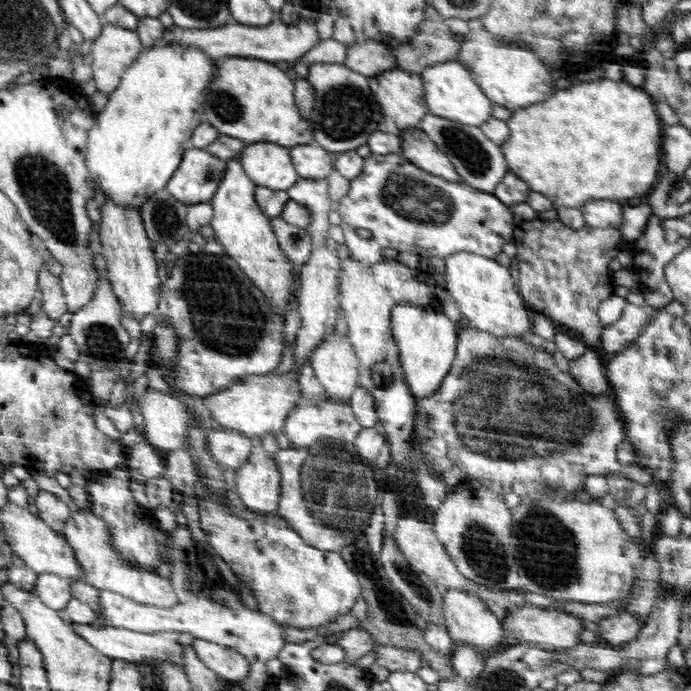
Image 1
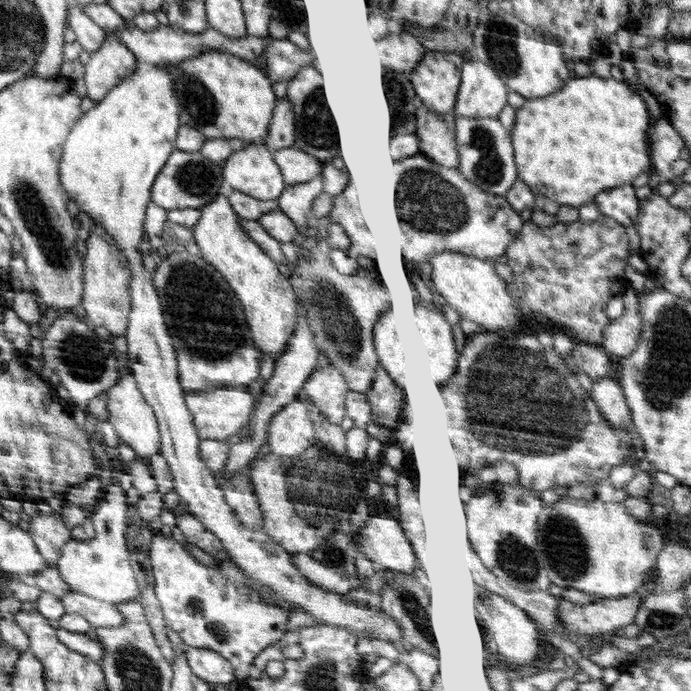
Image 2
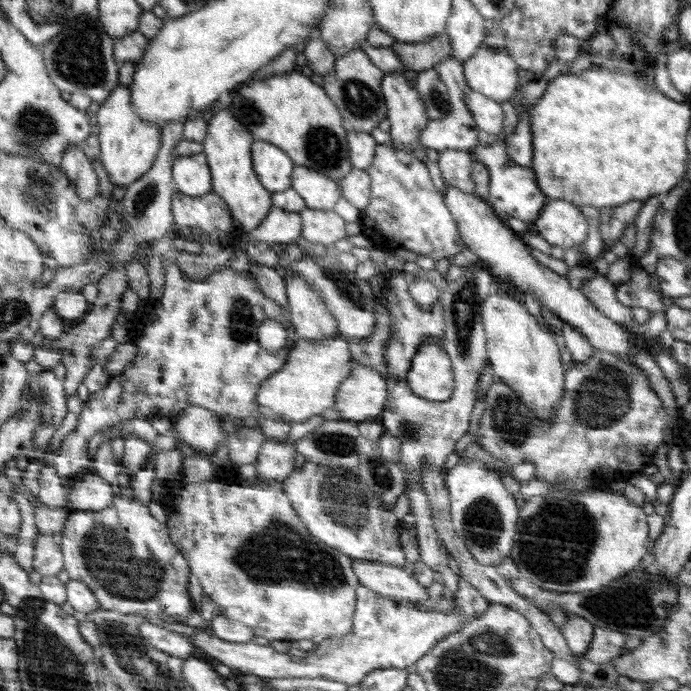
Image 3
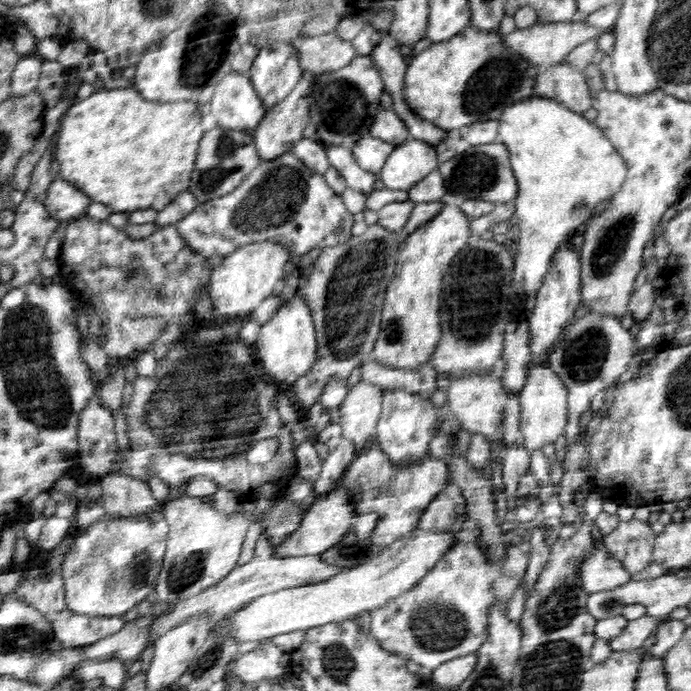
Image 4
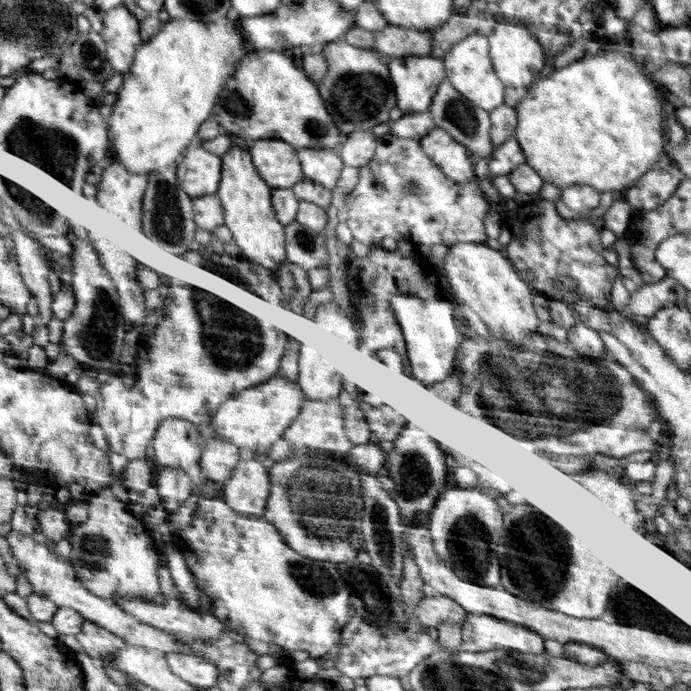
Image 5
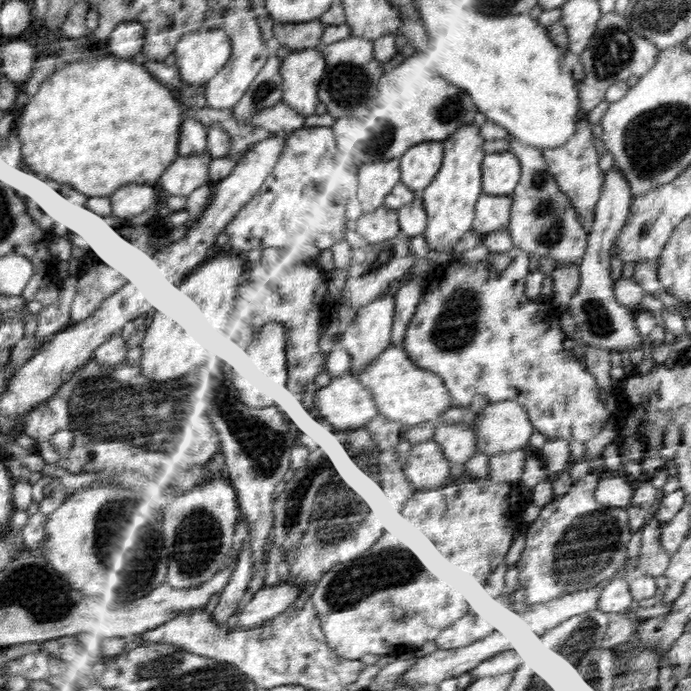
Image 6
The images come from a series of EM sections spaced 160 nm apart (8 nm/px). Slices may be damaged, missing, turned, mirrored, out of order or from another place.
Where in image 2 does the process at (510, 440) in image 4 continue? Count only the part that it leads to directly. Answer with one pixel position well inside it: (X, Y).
(219, 414)

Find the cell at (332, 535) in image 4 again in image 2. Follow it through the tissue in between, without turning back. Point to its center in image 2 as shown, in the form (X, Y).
(382, 540)

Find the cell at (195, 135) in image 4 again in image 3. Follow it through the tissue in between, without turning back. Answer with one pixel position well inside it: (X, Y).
(601, 138)

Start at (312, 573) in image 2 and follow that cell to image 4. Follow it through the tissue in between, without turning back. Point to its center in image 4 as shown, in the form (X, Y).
(263, 574)

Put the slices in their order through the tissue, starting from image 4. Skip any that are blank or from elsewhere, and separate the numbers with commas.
4, 2, 1, 5, 6, 3

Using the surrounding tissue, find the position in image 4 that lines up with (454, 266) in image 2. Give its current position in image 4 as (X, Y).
(247, 269)

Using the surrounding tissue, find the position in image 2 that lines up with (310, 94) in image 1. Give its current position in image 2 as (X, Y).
(294, 98)

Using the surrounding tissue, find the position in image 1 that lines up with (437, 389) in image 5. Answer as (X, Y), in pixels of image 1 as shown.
(427, 405)

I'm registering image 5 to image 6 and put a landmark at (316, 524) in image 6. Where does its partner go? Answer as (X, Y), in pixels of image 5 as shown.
(353, 522)

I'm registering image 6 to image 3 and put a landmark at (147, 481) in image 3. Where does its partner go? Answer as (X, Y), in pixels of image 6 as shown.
(548, 478)

